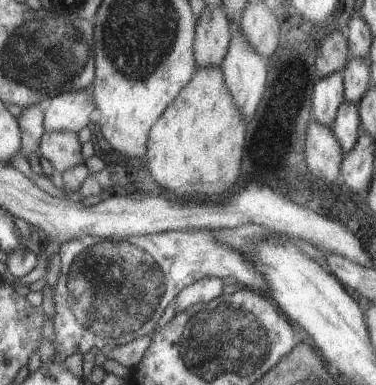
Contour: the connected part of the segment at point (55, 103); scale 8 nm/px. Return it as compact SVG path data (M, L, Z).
M87 88L63 92L62 94L54 95L51 99L44 102L43 105L43 127L45 132L50 131L68 131L77 133L79 129L85 127L91 119L91 111L95 109L96 103L92 96L87 94Z

